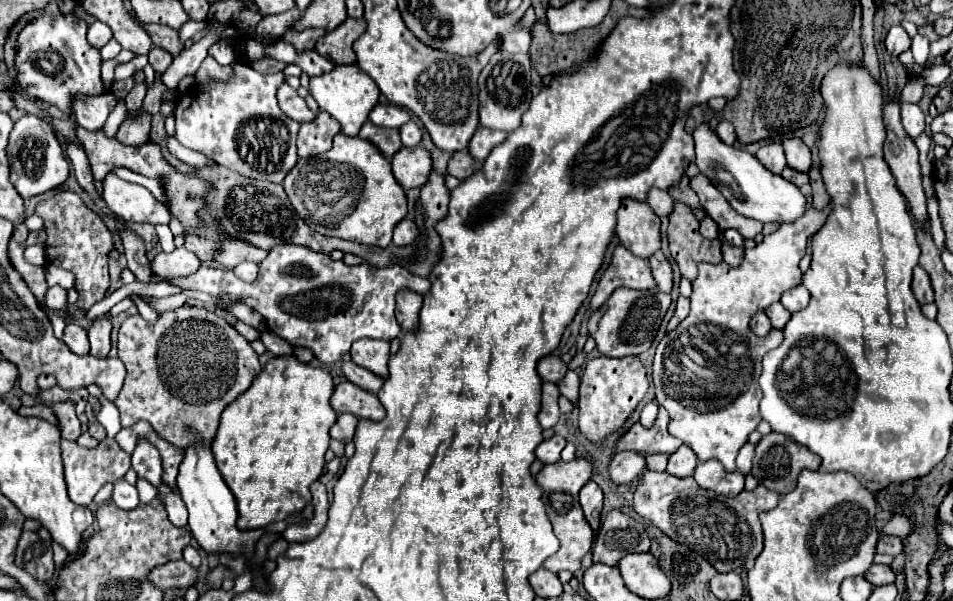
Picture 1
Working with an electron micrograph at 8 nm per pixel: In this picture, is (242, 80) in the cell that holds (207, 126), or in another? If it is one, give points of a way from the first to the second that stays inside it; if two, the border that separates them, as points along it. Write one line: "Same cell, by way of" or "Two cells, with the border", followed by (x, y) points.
Same cell, by way of (211, 122)

